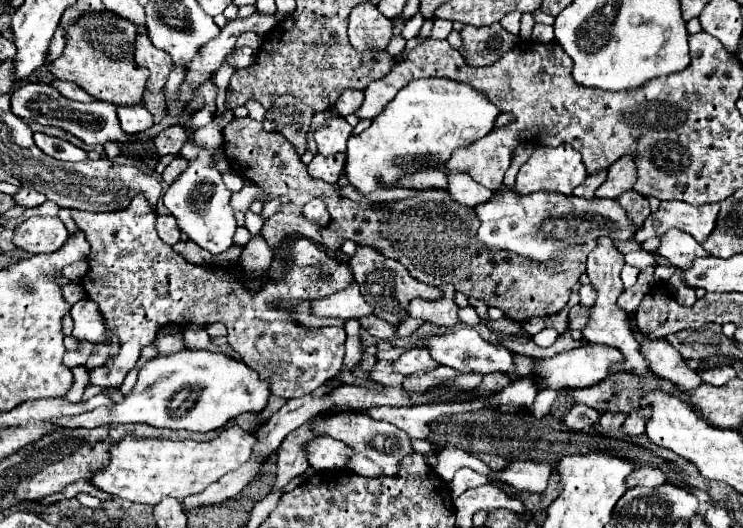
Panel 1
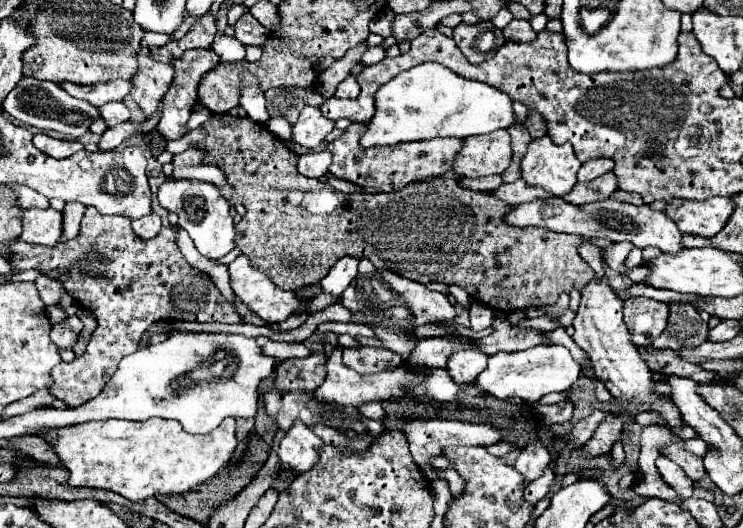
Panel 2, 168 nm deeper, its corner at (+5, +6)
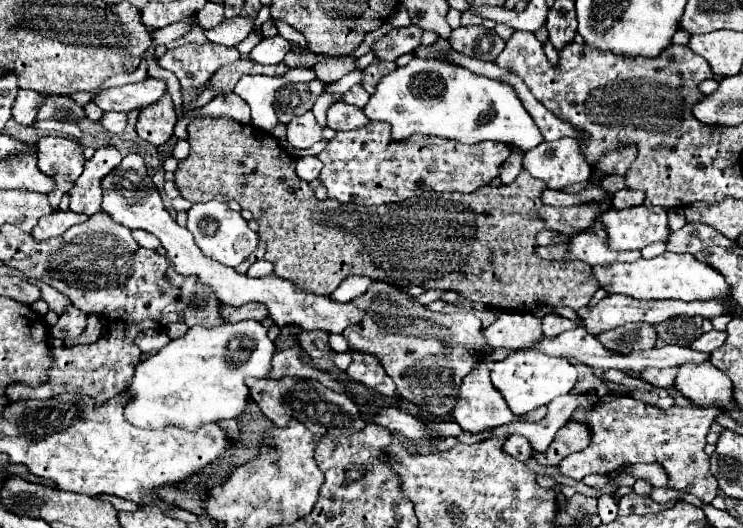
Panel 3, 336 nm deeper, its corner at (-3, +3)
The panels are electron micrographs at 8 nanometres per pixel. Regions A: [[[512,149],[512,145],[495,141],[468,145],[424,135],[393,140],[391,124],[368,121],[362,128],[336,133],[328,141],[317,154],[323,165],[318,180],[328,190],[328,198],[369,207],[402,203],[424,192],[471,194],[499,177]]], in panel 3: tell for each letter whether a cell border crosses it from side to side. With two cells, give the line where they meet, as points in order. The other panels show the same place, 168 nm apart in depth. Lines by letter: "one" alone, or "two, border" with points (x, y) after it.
A: one

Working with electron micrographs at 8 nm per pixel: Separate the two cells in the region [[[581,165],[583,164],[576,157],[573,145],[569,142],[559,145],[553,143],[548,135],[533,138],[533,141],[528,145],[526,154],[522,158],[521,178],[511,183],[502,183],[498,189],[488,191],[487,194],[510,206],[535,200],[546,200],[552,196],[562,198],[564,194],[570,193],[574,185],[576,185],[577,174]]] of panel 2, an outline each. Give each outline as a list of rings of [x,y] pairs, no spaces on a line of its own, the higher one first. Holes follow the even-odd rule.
[[[548,135],[544,137],[533,138],[533,141],[528,145],[526,154],[521,162],[521,178],[526,185],[544,189],[551,193],[552,196],[563,197],[564,194],[570,193],[577,182],[578,170],[580,170],[581,161],[576,157],[573,145],[566,142],[562,145],[553,143]]]
[[[522,178],[511,183],[502,183],[498,189],[488,191],[487,194],[510,206],[535,200],[546,200],[552,197],[552,194],[544,191],[544,189],[526,185]]]

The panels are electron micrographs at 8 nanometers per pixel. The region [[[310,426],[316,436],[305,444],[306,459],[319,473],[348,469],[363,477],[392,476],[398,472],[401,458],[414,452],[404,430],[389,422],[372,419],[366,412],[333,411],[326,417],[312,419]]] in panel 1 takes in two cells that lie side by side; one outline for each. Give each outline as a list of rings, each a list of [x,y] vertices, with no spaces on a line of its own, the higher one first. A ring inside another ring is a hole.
[[[333,411],[326,417],[312,419],[310,426],[316,437],[338,439],[350,447],[351,454],[345,462],[345,469],[363,477],[396,475],[401,458],[414,452],[410,438],[404,430],[401,431],[389,422],[372,419],[366,412],[354,414],[352,411]]]
[[[319,436],[308,440],[305,444],[306,459],[317,472],[345,469],[345,462],[351,454],[345,443],[327,436]]]

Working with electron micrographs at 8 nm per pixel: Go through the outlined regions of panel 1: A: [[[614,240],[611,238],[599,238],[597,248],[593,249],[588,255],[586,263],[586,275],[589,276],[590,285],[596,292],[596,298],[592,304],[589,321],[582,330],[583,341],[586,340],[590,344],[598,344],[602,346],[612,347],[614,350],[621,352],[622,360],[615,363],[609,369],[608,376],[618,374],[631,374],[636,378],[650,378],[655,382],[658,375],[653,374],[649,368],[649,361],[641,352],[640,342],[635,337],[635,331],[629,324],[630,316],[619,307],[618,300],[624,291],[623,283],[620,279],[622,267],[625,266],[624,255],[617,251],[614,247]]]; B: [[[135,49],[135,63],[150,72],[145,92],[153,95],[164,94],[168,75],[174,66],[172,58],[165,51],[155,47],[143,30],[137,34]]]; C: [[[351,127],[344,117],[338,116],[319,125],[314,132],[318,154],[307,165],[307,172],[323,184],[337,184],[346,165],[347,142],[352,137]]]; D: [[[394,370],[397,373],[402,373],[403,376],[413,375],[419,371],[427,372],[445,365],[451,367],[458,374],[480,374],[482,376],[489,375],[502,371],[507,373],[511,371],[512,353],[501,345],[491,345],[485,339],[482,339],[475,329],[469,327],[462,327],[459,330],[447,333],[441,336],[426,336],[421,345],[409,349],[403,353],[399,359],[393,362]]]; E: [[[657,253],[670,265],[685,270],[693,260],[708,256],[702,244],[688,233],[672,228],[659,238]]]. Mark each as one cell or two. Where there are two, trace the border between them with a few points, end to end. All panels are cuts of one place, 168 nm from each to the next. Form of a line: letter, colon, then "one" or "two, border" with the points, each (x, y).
A: one
B: one
C: two, border (318, 154), (327, 156), (336, 152), (345, 154)
D: two, border (421, 345), (430, 355), (440, 364)
E: one

